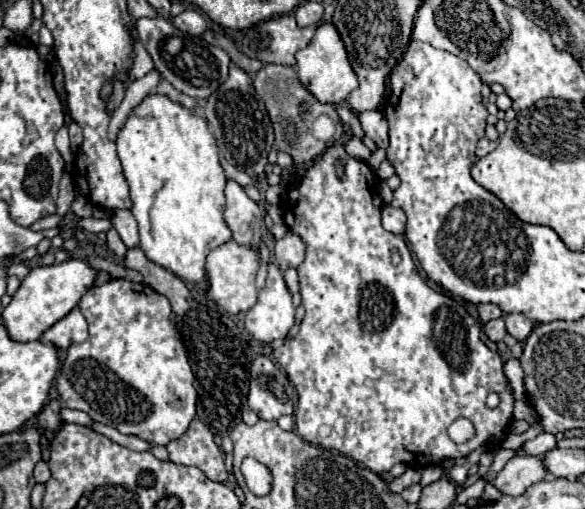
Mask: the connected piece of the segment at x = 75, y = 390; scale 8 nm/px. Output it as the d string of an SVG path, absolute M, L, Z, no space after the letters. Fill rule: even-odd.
M110 280L88 290L78 308L90 324L90 336L86 342L68 348L60 368L56 388L64 404L90 414L94 422L112 426L122 434L138 436L150 444L166 446L170 440L180 438L196 416L196 388L184 344L172 324L170 302L146 284Z

